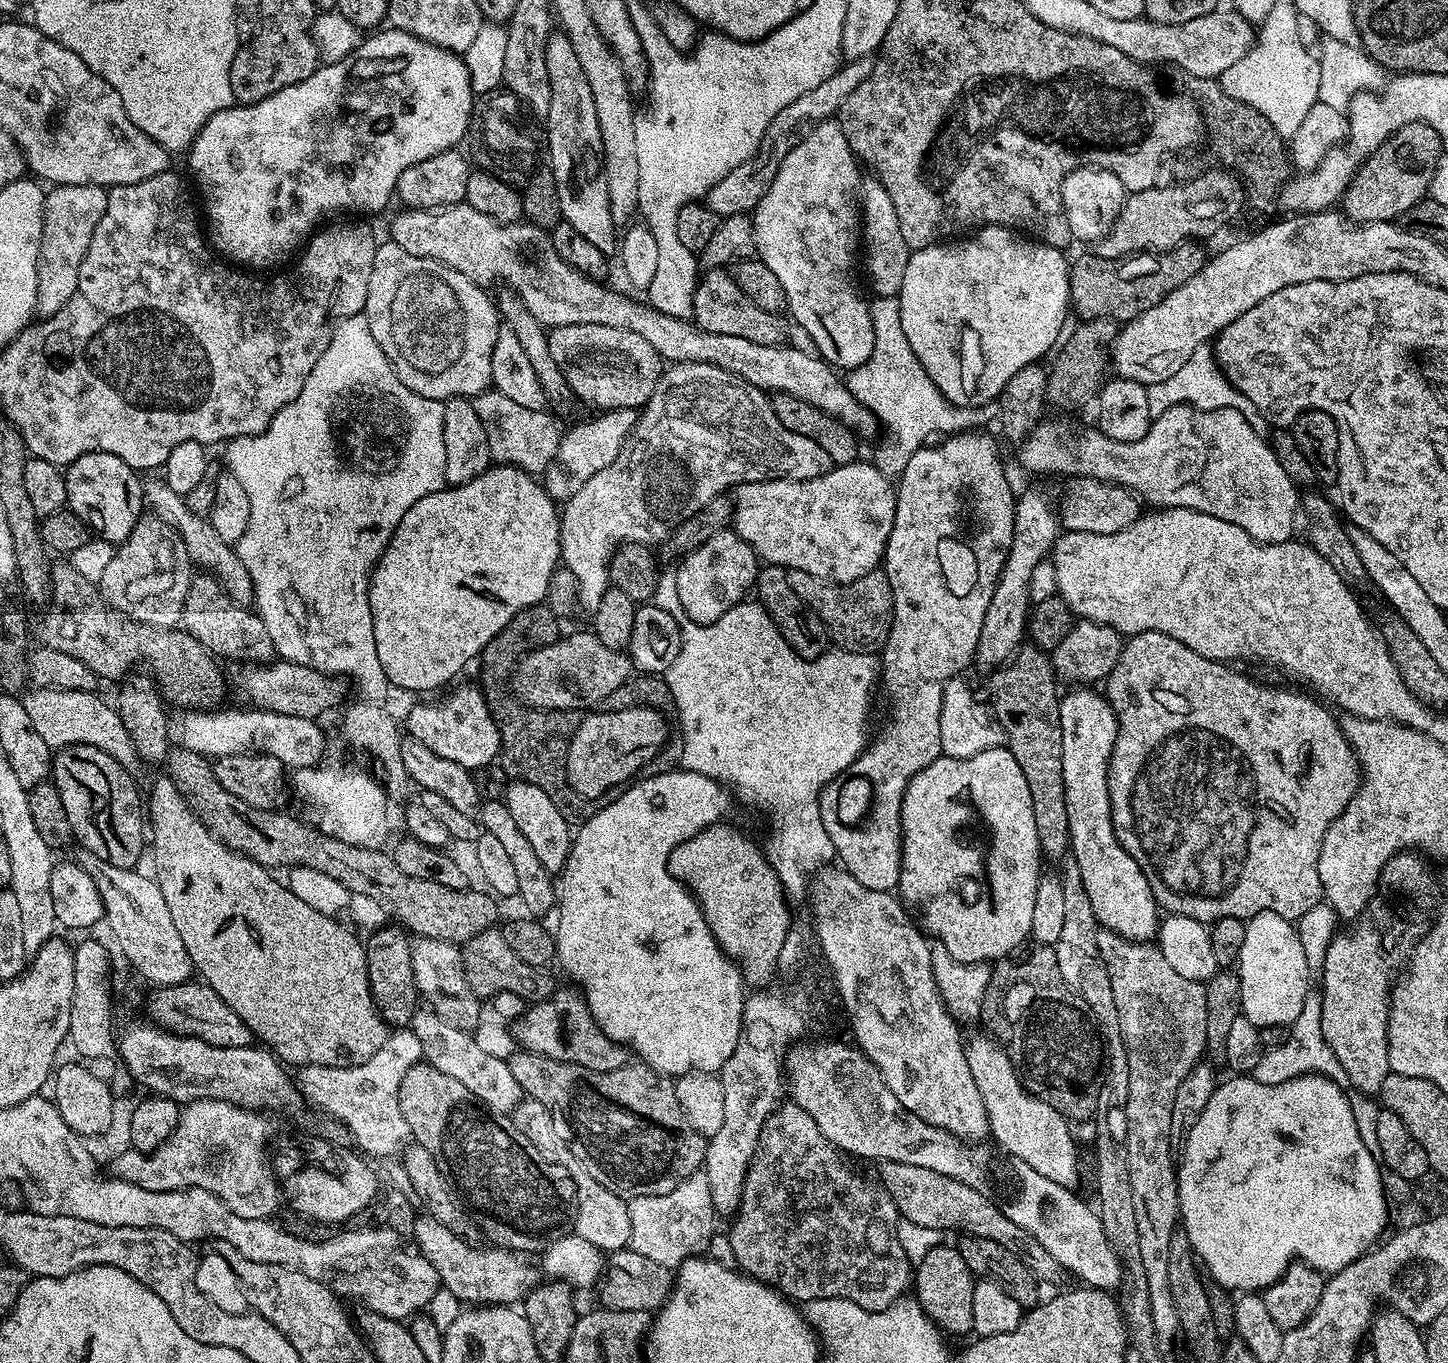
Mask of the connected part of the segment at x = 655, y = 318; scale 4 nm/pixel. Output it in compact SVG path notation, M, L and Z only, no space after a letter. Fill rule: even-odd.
M452 204L448 208L404 208L392 220L391 243L402 246L402 250L409 254L418 254L418 258L430 258L458 270L458 274L466 274L470 282L481 286L496 284L499 280L505 280L507 287L517 292L520 300L534 314L545 329L551 330L570 326L571 324L601 324L602 326L614 326L618 330L634 330L654 350L658 350L661 361L669 365L674 364L713 364L714 366L750 382L754 386L763 388L769 393L775 394L785 392L794 398L802 398L802 402L810 402L810 406L818 406L826 414L830 414L838 422L842 422L856 433L857 437L872 436L878 432L878 421L874 413L854 394L850 394L847 383L842 379L841 373L833 368L831 364L821 360L815 351L804 348L792 348L791 343L775 344L774 346L762 346L758 342L750 342L746 338L734 338L734 334L710 334L701 332L695 323L678 318L670 318L670 314L662 314L653 308L651 304L643 299L631 300L612 288L603 288L605 285L599 280L592 280L584 276L578 270L574 270L554 250L554 242L551 235L545 229L534 226L527 222L515 224L500 224L486 214L478 214L469 204Z

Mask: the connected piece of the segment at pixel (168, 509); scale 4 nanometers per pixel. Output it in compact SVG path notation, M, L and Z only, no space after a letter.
M158 480L154 486L145 485L144 499L149 511L180 535L193 565L212 573L232 601L236 601L244 607L249 607L255 601L253 582L250 581L249 571L246 570L246 566L242 565L242 560L238 558L235 547L222 541L222 538L215 533L214 526L209 520L193 514L181 493L170 489L167 481Z

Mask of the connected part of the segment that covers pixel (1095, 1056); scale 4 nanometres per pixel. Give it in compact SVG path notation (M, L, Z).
M1033 943L1031 947L1025 947L1011 956L995 961L986 994L980 1003L980 1020L989 1020L992 1023L991 1035L999 1041L1010 1058L1025 1092L1046 1102L1046 1106L1054 1106L1054 1110L1058 1110L1058 1114L1062 1114L1069 1121L1091 1121L1096 1114L1096 1105L1092 1100L1098 1102L1098 1077L1105 1059L1102 1037L1096 1030L1092 1013L1064 983L1058 970L1055 947L1038 943Z

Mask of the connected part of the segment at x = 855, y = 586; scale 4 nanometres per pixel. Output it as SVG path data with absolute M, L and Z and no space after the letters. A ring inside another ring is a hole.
M883 567L849 584L834 584L830 580L819 580L806 570L788 569L788 581L794 594L810 606L814 614L828 628L831 643L847 652L879 653L888 641L892 629L892 591Z

